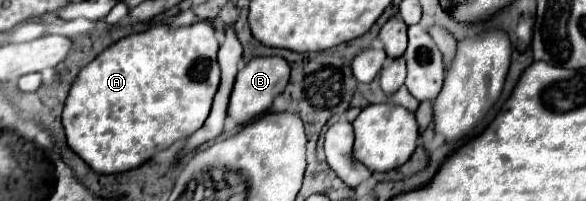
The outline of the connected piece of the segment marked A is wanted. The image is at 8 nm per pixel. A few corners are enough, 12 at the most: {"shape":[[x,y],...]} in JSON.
{"shape":[[153,25],[75,77],[67,145],[95,173],[207,119],[219,41]]}

